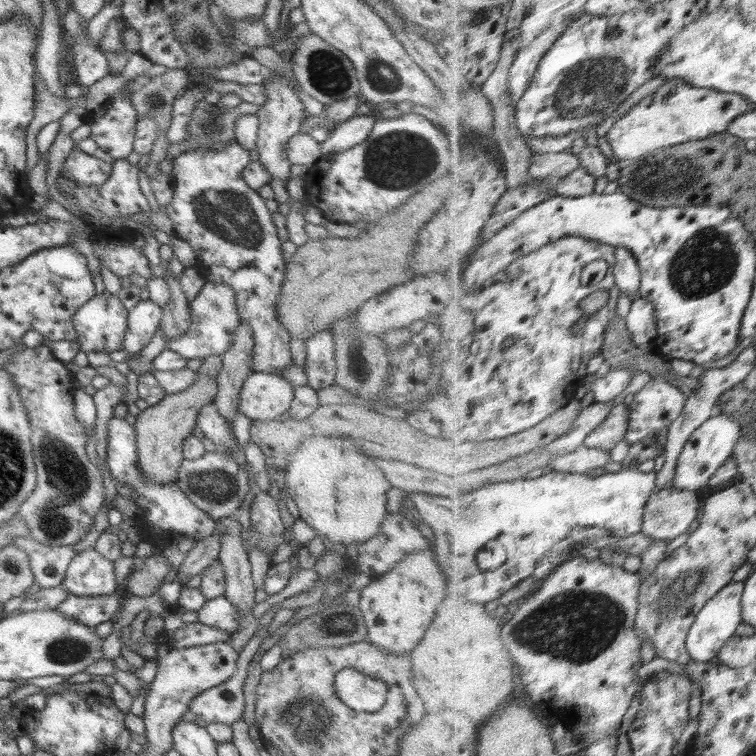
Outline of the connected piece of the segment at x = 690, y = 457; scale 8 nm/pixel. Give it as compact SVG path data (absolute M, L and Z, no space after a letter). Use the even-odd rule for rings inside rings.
M715 414L693 434L693 438L685 446L679 458L674 487L688 492L700 492L702 488L708 487L715 474L734 456L742 434L743 426L740 423L731 422L727 414Z

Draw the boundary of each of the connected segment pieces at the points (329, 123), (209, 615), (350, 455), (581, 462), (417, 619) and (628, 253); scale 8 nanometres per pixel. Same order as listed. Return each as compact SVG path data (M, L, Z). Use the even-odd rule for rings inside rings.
M360 95L351 96L350 98L337 100L331 105L325 106L324 111L320 115L303 120L299 133L308 135L310 130L313 130L313 126L324 126L332 129L338 123L352 118L356 115L361 98Z
M224 594L208 599L198 611L198 621L230 634L234 633L240 624L236 622L235 604L230 602Z
M305 438L291 454L285 470L286 494L296 502L300 520L337 548L366 542L383 528L391 486L379 466L350 439Z
M584 444L574 452L554 457L548 465L555 472L585 473L608 464L612 460L610 454L609 448L590 449Z
M433 548L408 554L392 570L360 589L358 609L364 616L364 624L368 627L367 639L372 644L397 655L406 655L422 640L446 594L445 572L434 557Z
M618 246L617 250L616 281L621 292L632 298L641 293L643 272L633 250L625 246Z

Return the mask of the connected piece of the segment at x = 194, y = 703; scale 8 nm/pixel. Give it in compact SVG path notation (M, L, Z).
M257 630L254 633L239 652L237 671L226 682L197 694L188 703L189 710L207 723L221 722L231 726L243 718L245 702L242 688L248 674L248 665L254 654L258 653L264 638L269 637L267 631Z

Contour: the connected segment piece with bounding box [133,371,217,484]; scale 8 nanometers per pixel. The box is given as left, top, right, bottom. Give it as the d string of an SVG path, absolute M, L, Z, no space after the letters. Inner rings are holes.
M197 371L197 379L186 390L178 394L166 394L155 404L144 409L135 420L137 461L148 481L156 484L170 484L177 481L177 472L183 456L183 442L192 435L192 429L197 425L200 408L206 403L212 403L217 393L216 377L201 374Z

